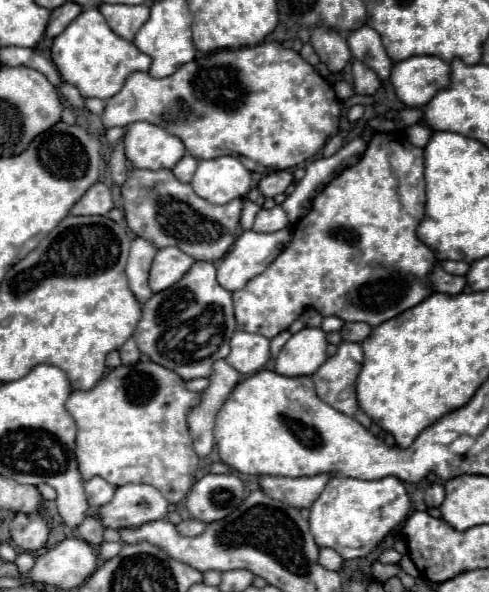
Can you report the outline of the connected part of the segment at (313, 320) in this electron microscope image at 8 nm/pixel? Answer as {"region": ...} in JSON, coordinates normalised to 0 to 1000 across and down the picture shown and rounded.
{"region":[[[626,524],[626,527],[613,530],[613,537],[609,537],[589,557],[601,564],[601,561],[626,554],[626,551],[642,551],[642,554],[650,554],[654,547],[658,547],[658,534],[654,534],[646,524]]]}

